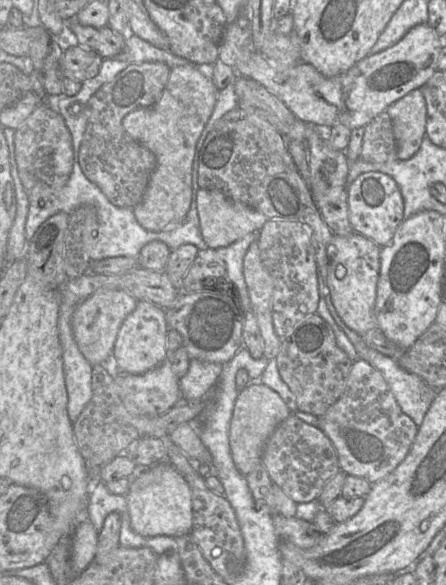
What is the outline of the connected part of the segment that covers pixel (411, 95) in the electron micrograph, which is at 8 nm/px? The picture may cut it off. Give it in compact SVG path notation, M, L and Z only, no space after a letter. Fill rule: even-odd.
M414 89L386 109L393 124L397 158L408 160L419 150L426 136L427 109L421 89Z

